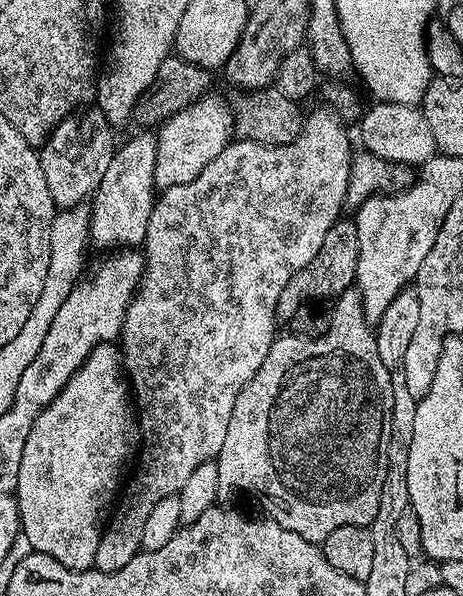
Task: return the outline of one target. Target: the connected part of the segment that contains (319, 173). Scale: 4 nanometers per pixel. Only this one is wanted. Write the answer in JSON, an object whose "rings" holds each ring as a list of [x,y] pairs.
{"rings":[[[324,108],[315,110],[313,114],[310,112],[306,116],[305,125],[301,128],[299,136],[286,145],[264,145],[254,141],[230,140],[229,146],[219,151],[219,155],[215,155],[215,159],[211,159],[211,163],[207,163],[207,167],[203,167],[203,171],[199,171],[199,175],[195,175],[191,183],[179,183],[175,187],[164,190],[154,200],[151,223],[147,223],[147,235],[143,242],[145,273],[141,276],[141,284],[127,307],[127,315],[119,338],[125,372],[131,382],[132,396],[135,398],[141,446],[135,468],[132,470],[133,478],[131,478],[131,473],[108,518],[104,531],[101,532],[99,551],[95,551],[93,564],[93,568],[99,571],[114,573],[127,567],[127,563],[131,563],[131,559],[135,559],[135,555],[142,552],[143,526],[147,518],[151,516],[155,503],[159,503],[159,499],[177,496],[181,492],[183,483],[191,479],[191,474],[195,472],[195,467],[199,467],[199,463],[207,463],[217,458],[223,447],[223,439],[227,436],[227,423],[231,423],[231,410],[235,407],[235,399],[239,399],[239,391],[243,391],[243,387],[255,375],[255,371],[259,371],[263,359],[267,359],[267,351],[271,351],[273,342],[278,336],[277,304],[279,295],[283,295],[283,287],[287,287],[287,279],[291,279],[295,271],[303,271],[303,267],[307,267],[307,263],[311,263],[311,259],[319,255],[319,247],[323,247],[327,239],[327,231],[331,231],[331,227],[342,216],[341,208],[346,208],[355,148],[353,149],[352,143],[349,142],[349,133],[345,130],[348,129],[346,122],[341,120],[336,109]]]}

